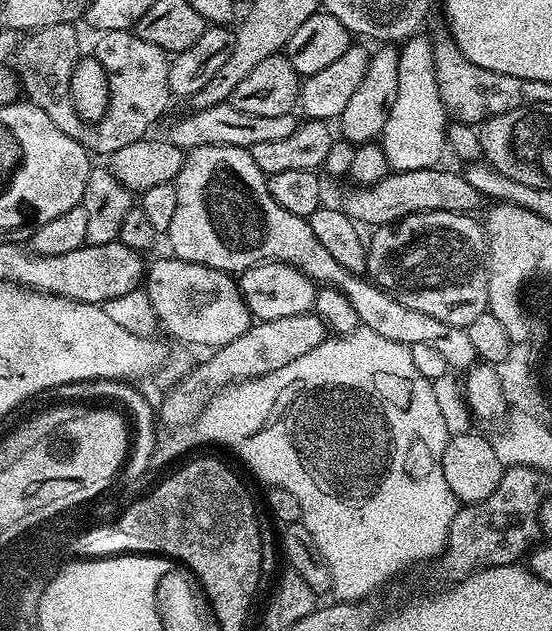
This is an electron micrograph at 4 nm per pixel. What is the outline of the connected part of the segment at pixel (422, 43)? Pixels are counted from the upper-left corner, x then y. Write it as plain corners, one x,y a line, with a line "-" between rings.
415,36
407,38
405,42
401,43
398,55
400,56
400,85
396,87
396,101
392,103
392,112
388,112
388,124
384,124
384,132
380,139
380,145
384,156
388,160
391,171
397,172
400,170
423,170
424,168
435,168
439,165
438,162
442,158
442,153
447,153
446,130
448,125
448,115
446,113
446,105
444,100
440,100
440,88
436,82
436,64
434,63
434,43
429,37

